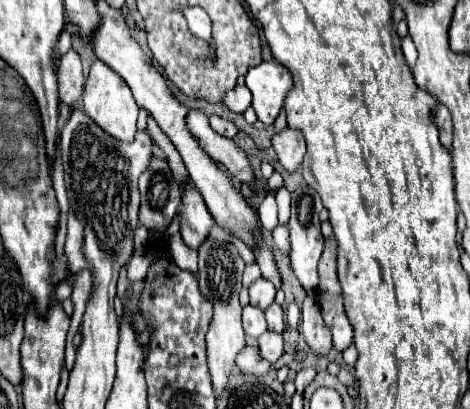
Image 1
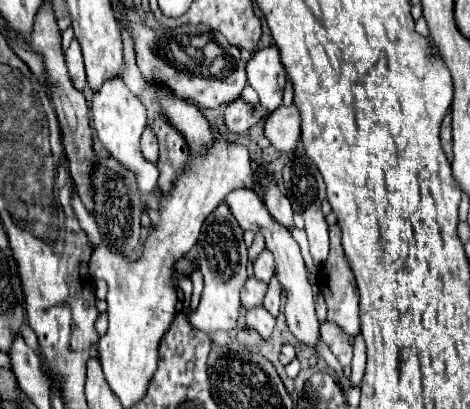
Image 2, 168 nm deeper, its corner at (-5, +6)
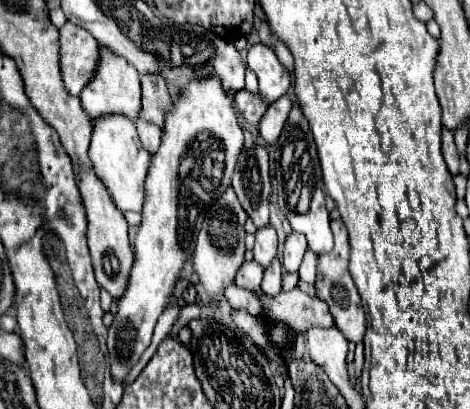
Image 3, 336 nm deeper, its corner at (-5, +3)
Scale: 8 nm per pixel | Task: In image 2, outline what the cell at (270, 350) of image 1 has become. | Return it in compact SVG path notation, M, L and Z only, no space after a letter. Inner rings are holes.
M254 308L254 310L246 312L246 322L248 322L248 326L252 326L264 340L270 340L272 332L274 332L274 326L276 326L274 316L270 316L264 308Z

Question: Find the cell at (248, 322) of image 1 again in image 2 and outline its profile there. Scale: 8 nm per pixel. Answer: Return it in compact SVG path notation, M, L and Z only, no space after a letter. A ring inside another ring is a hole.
M254 276L248 278L246 286L242 288L242 294L240 294L240 302L242 302L242 308L244 310L252 310L252 308L258 308L264 304L264 296L266 296L266 284L262 284L260 280L256 280Z

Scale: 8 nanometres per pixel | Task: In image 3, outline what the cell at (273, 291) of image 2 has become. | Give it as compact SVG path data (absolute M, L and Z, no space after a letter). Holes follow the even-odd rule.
M274 257L272 263L264 269L262 291L264 291L266 295L276 295L276 293L280 293L280 291L282 291L280 279L282 279L282 265L280 265L280 259Z

